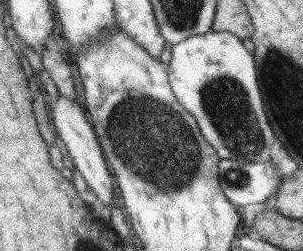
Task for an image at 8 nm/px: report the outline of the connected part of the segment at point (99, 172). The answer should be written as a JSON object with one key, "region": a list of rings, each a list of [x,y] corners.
{"region":[[[62,95],[56,96],[50,102],[50,118],[52,125],[58,133],[58,138],[64,142],[64,147],[68,151],[68,156],[72,159],[73,167],[79,171],[80,175],[85,179],[87,186],[93,191],[97,199],[99,199],[105,207],[109,207],[108,201],[112,201],[112,177],[110,171],[106,169],[102,151],[96,138],[96,133],[92,129],[92,125],[88,123],[88,118],[84,115],[84,111],[80,108],[77,101],[70,101]]]}

